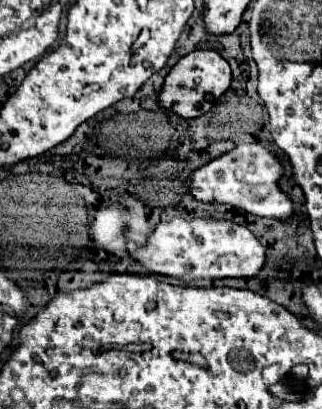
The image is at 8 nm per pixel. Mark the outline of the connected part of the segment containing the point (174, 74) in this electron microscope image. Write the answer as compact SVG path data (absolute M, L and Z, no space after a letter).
M194 50L182 56L172 70L168 72L162 92L158 96L158 104L164 110L170 110L182 118L196 118L206 114L214 102L228 90L230 86L230 66L228 62L214 50Z

